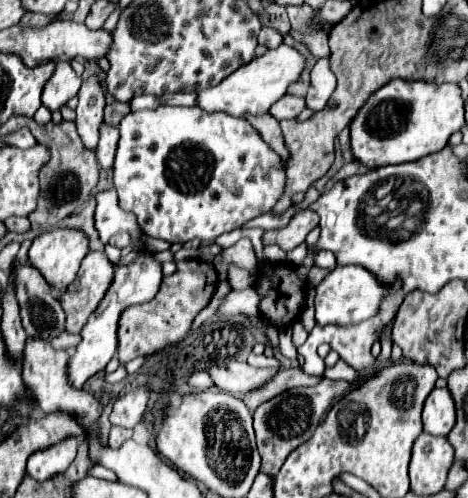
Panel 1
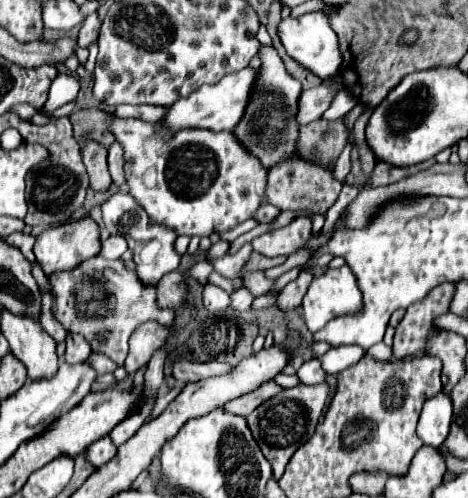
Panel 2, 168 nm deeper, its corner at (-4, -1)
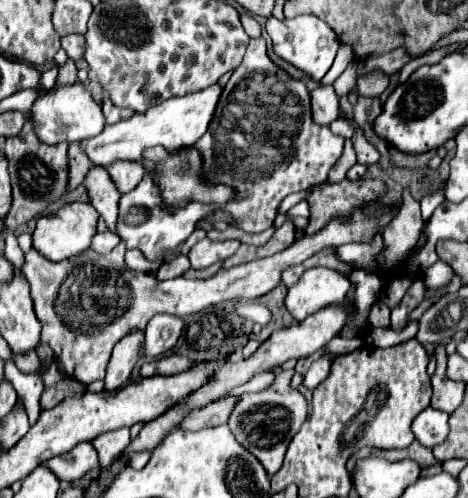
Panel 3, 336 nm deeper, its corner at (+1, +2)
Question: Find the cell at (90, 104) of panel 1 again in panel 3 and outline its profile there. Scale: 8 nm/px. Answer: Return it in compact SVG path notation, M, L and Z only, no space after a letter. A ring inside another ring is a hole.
M92 167L86 175L84 181L88 195L90 195L90 203L96 207L96 211L102 215L102 219L106 221L108 229L112 233L116 233L116 221L118 221L118 201L120 201L120 193L114 185L114 181L110 179L108 171L102 167Z

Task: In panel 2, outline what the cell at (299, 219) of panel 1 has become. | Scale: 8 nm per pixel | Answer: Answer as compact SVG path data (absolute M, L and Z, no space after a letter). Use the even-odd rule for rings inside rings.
M301 216L283 228L255 238L251 244L255 252L265 256L289 256L297 252L311 238L311 234L311 218Z

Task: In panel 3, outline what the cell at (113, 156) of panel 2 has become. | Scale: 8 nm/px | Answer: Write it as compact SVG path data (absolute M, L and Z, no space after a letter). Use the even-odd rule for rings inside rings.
M116 161L114 165L110 165L108 173L120 193L130 193L130 189L134 189L134 185L138 185L138 181L142 181L146 171L138 163Z

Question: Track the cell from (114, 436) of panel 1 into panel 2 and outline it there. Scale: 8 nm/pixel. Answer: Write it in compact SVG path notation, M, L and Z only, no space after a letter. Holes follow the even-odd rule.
M103 436L101 440L93 442L93 444L85 450L85 454L87 454L87 460L89 460L95 468L99 468L99 466L107 464L107 462L117 454L117 446L111 444L111 438L109 438L109 436Z

